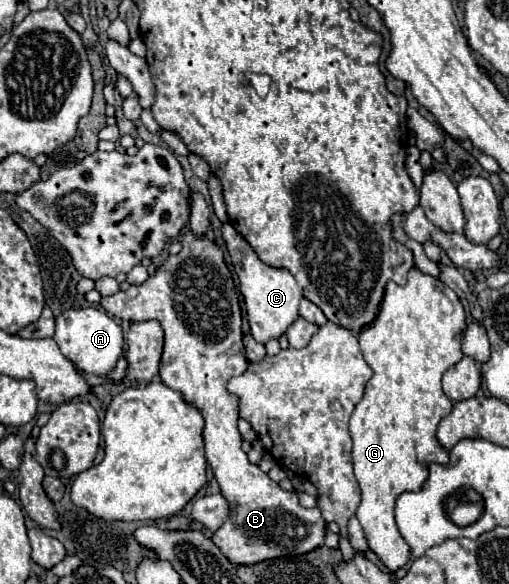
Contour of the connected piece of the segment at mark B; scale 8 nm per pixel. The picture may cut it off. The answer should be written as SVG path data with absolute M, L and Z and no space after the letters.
M184 232L182 238L182 250L176 256L168 256L168 260L156 268L156 272L140 286L130 286L126 292L116 292L114 296L102 298L102 308L128 322L146 322L146 320L158 320L166 334L166 350L162 354L162 366L160 366L160 380L170 386L172 390L182 392L182 396L196 404L206 420L204 426L204 446L206 446L206 460L212 466L212 472L220 484L222 496L228 500L230 514L228 520L214 532L210 538L224 556L236 564L236 566L248 566L258 564L262 560L272 560L280 556L300 556L306 554L318 546L324 544L324 532L326 522L320 516L318 508L304 508L298 502L298 494L286 492L280 488L278 482L270 480L266 472L262 472L258 466L248 462L246 452L242 452L242 436L238 432L238 402L236 396L232 396L226 388L228 380L232 376L240 376L248 368L248 360L244 356L244 342L242 342L242 310L234 286L234 278L224 264L224 252L222 248L202 236L196 236L194 232Z

